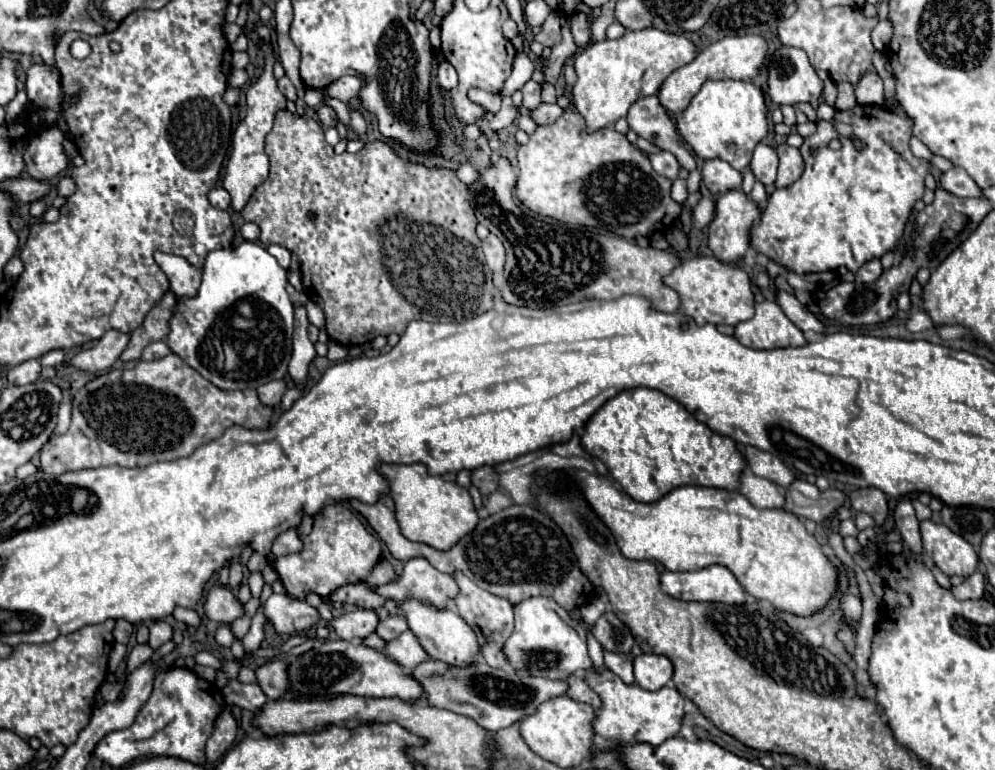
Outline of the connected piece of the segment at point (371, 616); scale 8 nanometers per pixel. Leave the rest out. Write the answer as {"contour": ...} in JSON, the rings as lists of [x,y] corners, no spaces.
{"contour":[[[355,609],[355,611],[345,611],[335,615],[329,625],[341,639],[355,639],[355,637],[367,637],[375,633],[375,627],[379,623],[379,617],[375,611],[365,611],[365,609]]]}

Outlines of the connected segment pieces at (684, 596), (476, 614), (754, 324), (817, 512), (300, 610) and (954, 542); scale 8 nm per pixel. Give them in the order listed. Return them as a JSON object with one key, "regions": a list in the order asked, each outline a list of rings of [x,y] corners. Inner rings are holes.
{"regions":[[[[709,565],[699,571],[663,571],[661,589],[681,601],[717,601],[727,605],[745,603],[745,589],[723,565]]],[[[453,573],[457,585],[459,585],[459,593],[455,597],[455,605],[457,605],[457,611],[459,615],[473,627],[477,629],[477,643],[481,647],[481,655],[485,657],[485,661],[491,665],[491,667],[505,667],[507,665],[507,659],[501,651],[505,639],[509,637],[511,629],[513,629],[513,609],[507,607],[507,605],[501,605],[501,607],[495,607],[495,603],[507,603],[505,599],[477,587],[471,579],[467,579],[463,573]]],[[[775,301],[755,303],[755,315],[735,325],[733,337],[751,349],[777,349],[805,345],[801,329],[797,329]]],[[[797,479],[791,483],[791,487],[787,487],[785,499],[787,511],[813,519],[815,523],[825,523],[843,505],[845,495],[839,489],[819,491],[815,485]]],[[[273,593],[265,603],[263,603],[263,615],[267,621],[273,623],[277,633],[303,633],[309,631],[317,621],[319,613],[315,607],[311,607],[307,601],[297,601],[291,599],[289,595],[277,595]]],[[[921,521],[921,537],[923,537],[923,549],[933,551],[931,559],[945,575],[959,575],[969,577],[975,573],[979,557],[971,543],[963,541],[957,533],[951,533],[941,523],[933,521]]]]}

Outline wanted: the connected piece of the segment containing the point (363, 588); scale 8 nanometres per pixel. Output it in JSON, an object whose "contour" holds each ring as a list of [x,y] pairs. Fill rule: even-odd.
{"contour":[[[355,583],[355,585],[345,585],[341,589],[337,589],[335,593],[329,595],[331,603],[345,603],[345,605],[357,605],[361,603],[365,607],[365,601],[369,603],[371,609],[377,609],[383,605],[383,597],[375,595],[365,583]]]}

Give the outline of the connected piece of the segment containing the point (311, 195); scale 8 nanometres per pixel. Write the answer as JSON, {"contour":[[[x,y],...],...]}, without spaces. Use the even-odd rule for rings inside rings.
{"contour":[[[287,109],[279,111],[275,117],[275,127],[271,129],[271,133],[267,135],[267,145],[265,151],[269,155],[271,161],[271,169],[269,169],[269,177],[263,185],[259,185],[255,189],[255,193],[251,195],[251,199],[247,201],[247,205],[243,207],[241,215],[245,221],[257,223],[261,229],[261,237],[259,241],[263,245],[281,245],[287,247],[291,253],[295,253],[301,261],[301,279],[303,279],[303,291],[305,295],[317,303],[327,319],[327,333],[333,341],[341,343],[341,345],[363,345],[373,341],[377,335],[387,337],[389,333],[397,333],[403,335],[405,327],[409,321],[413,319],[423,319],[423,321],[465,321],[471,319],[473,315],[481,315],[485,311],[489,311],[493,307],[493,283],[491,283],[491,271],[485,265],[485,255],[481,249],[481,239],[475,235],[475,213],[469,205],[469,187],[465,183],[461,183],[457,179],[457,175],[449,169],[427,169],[423,165],[411,165],[407,161],[403,161],[399,155],[393,153],[393,149],[385,143],[385,141],[371,141],[367,143],[359,153],[343,153],[343,155],[335,155],[333,147],[327,145],[325,137],[323,137],[323,129],[321,125],[311,119],[311,117],[299,117],[295,113],[289,113]]]}

